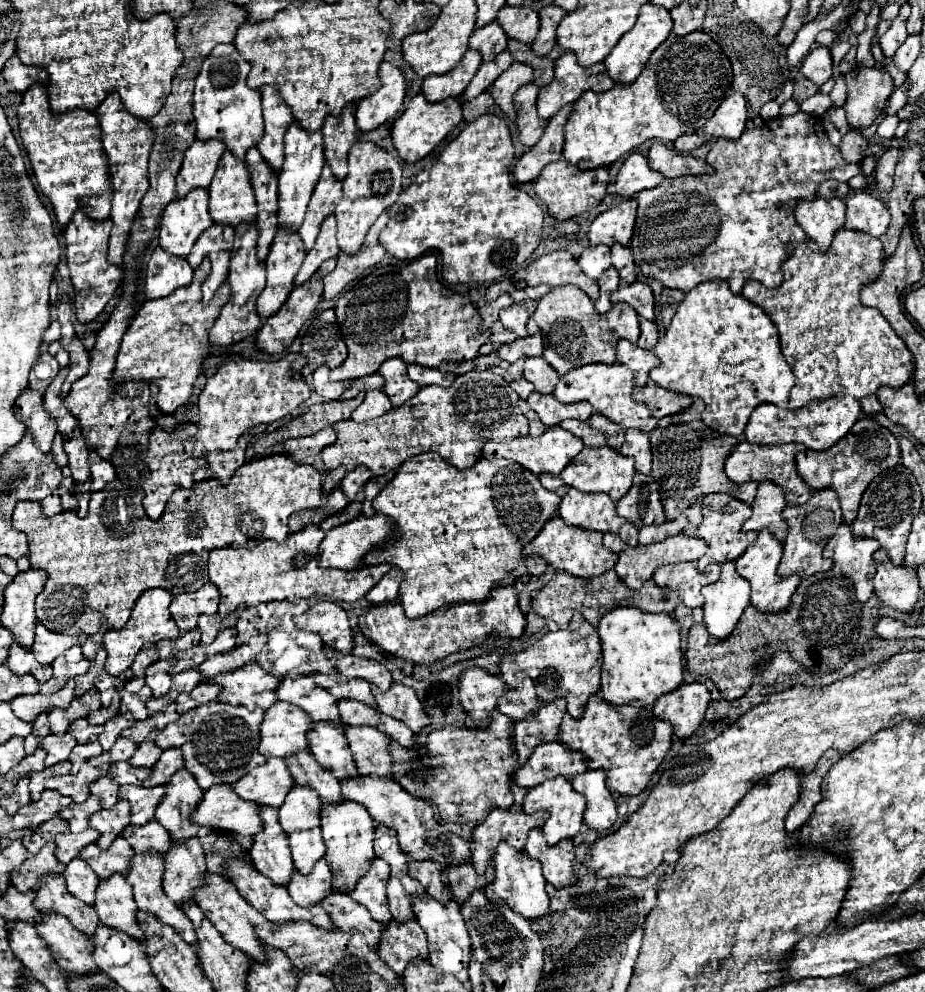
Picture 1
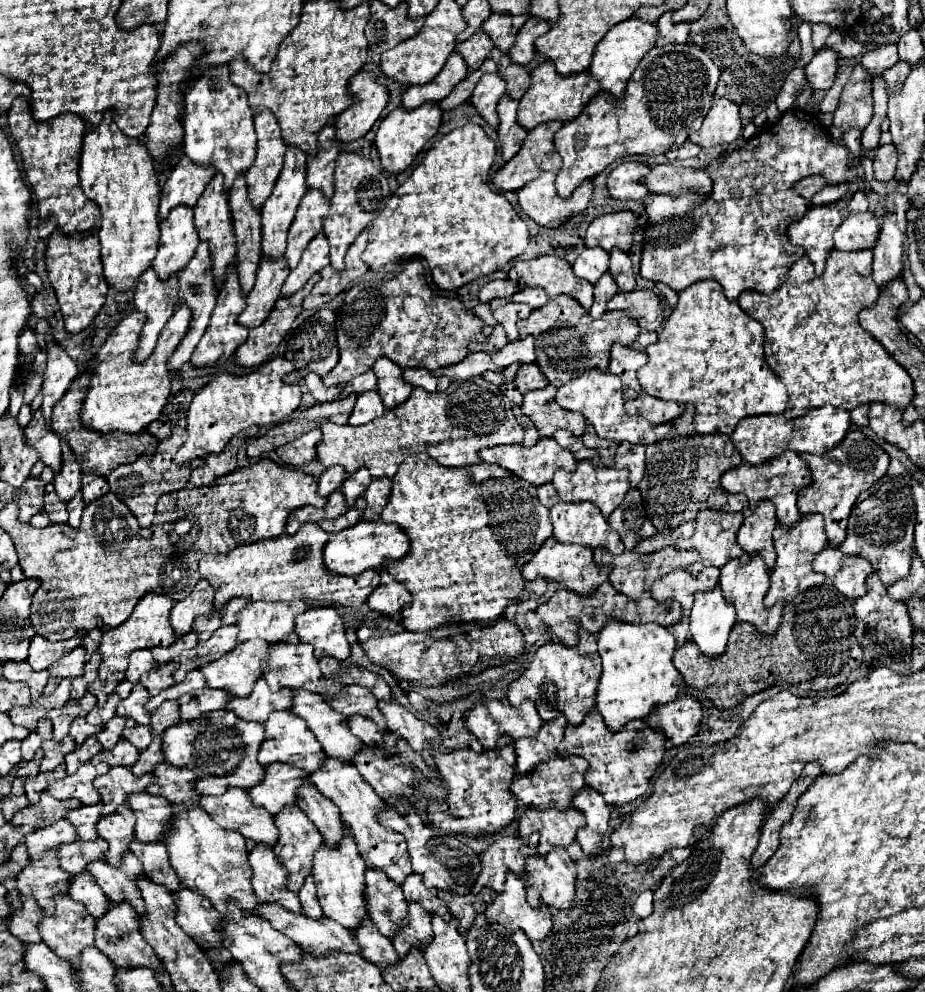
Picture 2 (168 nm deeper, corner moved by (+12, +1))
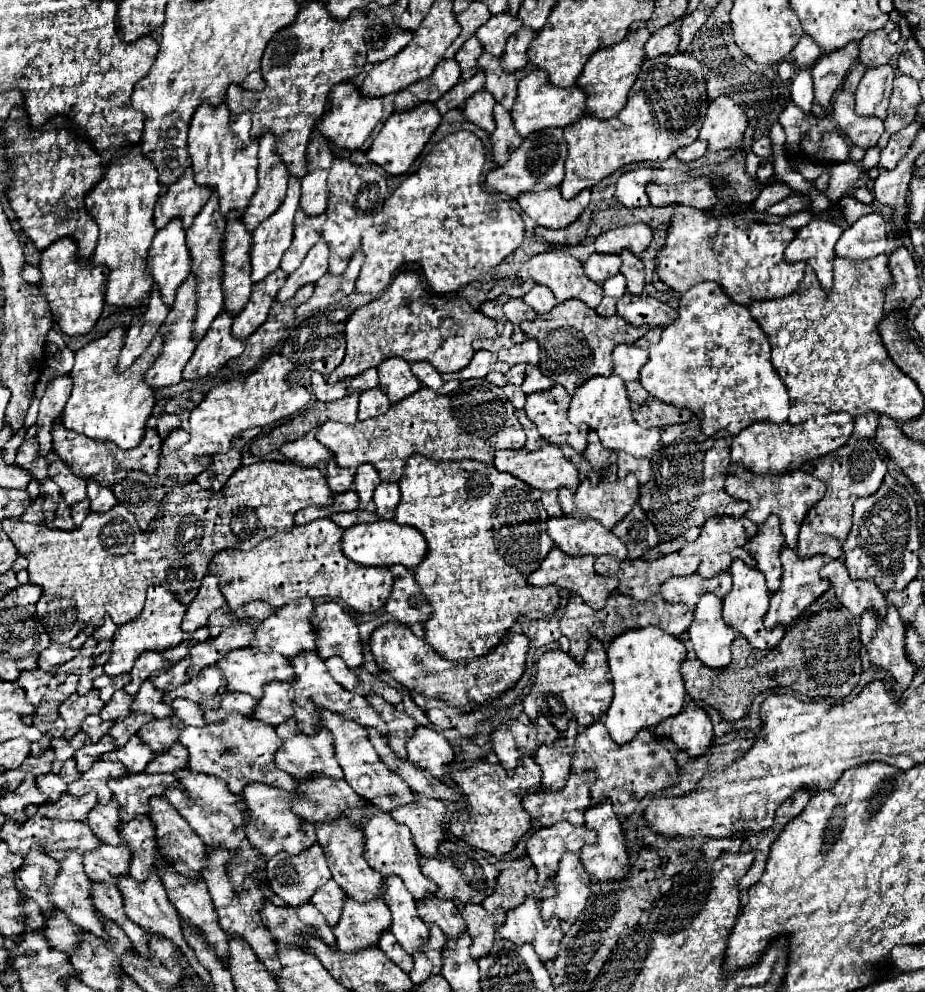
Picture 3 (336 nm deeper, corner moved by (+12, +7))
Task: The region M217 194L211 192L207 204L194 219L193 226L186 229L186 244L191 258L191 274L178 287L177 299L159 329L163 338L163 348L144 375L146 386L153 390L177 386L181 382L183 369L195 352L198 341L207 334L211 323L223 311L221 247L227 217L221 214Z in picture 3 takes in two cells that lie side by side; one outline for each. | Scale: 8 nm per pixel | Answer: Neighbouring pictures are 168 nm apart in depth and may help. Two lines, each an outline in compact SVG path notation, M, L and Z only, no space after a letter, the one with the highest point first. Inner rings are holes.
M211 192L207 204L201 209L194 219L193 226L186 229L186 244L191 258L191 274L195 278L196 287L196 315L194 315L192 336L200 341L207 334L211 323L219 313L223 311L223 290L221 287L222 260L221 247L222 239L226 230L226 216L221 214L216 192Z
M189 274L188 279L178 287L179 291L176 291L177 299L175 299L169 315L167 315L159 329L163 338L163 348L157 354L153 365L148 367L148 371L144 375L146 386L151 387L153 390L177 386L182 380L182 372L185 365L187 365L197 348L198 341L194 340L192 336L194 315L196 315L197 309L195 287L195 278Z

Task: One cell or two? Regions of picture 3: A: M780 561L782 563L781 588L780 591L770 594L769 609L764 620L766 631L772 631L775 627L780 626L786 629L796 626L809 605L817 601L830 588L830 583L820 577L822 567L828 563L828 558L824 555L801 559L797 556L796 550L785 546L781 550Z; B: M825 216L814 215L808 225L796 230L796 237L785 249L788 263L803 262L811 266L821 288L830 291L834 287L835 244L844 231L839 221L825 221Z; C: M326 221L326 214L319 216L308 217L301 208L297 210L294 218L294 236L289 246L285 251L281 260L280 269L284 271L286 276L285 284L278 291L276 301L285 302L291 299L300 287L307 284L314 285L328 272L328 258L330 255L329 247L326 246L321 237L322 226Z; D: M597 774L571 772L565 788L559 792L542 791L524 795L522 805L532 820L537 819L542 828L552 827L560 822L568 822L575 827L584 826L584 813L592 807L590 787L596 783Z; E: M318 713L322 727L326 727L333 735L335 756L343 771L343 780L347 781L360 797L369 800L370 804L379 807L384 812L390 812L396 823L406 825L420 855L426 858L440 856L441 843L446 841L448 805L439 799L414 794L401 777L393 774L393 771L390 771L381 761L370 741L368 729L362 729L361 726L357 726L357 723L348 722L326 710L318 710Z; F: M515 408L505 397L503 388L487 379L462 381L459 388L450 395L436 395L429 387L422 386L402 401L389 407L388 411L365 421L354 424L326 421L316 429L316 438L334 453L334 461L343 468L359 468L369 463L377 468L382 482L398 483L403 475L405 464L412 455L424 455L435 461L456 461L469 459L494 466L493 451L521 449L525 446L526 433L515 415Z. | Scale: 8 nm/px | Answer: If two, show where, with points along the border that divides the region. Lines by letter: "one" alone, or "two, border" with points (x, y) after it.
A: one
B: one
C: two, border (321, 237), (306, 253), (300, 265), (286, 276)
D: one
E: two, border (416, 794), (415, 802), (389, 811)
F: one

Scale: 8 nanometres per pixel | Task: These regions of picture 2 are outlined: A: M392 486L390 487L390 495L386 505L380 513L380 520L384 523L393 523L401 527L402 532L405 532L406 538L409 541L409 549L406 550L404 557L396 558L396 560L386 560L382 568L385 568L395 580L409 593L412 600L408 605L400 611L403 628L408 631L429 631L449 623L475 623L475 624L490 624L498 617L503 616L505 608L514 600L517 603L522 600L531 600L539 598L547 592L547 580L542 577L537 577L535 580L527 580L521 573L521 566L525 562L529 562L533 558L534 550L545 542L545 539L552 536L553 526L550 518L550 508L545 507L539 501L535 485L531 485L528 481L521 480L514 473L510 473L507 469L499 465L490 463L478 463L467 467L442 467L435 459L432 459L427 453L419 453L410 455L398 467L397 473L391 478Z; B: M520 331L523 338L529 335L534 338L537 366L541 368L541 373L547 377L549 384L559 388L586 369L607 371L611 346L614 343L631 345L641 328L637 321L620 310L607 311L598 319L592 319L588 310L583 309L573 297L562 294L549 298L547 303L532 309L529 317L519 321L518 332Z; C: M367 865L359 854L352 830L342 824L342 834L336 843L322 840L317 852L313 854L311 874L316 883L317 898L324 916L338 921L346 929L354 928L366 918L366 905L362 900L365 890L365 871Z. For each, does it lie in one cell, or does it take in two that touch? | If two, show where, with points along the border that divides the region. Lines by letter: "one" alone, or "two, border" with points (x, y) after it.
A: one
B: one
C: one

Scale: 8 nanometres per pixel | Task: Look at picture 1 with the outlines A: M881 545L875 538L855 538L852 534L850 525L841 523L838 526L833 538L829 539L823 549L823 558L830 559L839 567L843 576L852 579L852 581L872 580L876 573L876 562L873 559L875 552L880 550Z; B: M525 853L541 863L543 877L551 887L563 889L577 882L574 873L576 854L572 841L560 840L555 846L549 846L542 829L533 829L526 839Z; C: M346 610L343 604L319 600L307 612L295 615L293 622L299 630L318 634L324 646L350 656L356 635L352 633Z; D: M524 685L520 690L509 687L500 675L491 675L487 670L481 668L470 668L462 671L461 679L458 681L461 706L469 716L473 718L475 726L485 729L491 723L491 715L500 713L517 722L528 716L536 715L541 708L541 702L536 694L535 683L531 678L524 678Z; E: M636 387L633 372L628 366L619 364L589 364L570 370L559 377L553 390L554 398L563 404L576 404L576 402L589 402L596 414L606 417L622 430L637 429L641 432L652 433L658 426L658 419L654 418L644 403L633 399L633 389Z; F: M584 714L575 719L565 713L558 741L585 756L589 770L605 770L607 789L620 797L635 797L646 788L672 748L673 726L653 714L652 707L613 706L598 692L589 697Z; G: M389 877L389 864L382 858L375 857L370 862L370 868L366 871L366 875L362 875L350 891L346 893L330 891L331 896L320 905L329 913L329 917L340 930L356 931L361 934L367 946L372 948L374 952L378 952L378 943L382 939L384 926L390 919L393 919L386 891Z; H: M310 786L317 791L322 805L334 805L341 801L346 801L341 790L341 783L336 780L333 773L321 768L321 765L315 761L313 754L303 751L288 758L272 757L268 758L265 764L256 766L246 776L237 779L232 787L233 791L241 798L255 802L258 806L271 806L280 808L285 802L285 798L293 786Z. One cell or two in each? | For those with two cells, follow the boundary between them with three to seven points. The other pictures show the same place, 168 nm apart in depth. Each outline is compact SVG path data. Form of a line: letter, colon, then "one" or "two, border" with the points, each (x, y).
A: one
B: one
C: one
D: one
E: one
F: one
G: two, border (347, 892), (365, 909), (383, 927)
H: two, border (284, 759), (285, 765), (292, 775), (295, 784)

